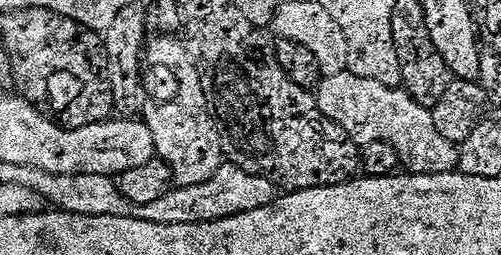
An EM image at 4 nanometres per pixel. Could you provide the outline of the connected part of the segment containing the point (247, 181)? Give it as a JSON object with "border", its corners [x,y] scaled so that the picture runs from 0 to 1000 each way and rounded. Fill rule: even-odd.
{"border":[[[447,643],[433,671],[433,686],[421,694],[403,722],[371,722],[367,733],[347,733],[317,816],[309,824],[307,804],[269,804],[244,761],[232,702],[214,690],[180,694],[162,682],[152,694],[140,729],[136,765],[148,773],[160,761],[162,800],[136,804],[134,827],[146,847],[168,847],[172,831],[182,847],[259,847],[267,863],[291,863],[301,878],[327,878],[331,867],[377,867],[381,875],[417,875],[423,863],[453,859],[465,843],[491,839],[501,824],[517,824],[543,800],[549,780],[549,741],[533,698],[501,698],[501,682],[485,682],[477,655]],[[170,812],[170,816],[168,816]],[[329,827],[329,847],[321,831]]]}

